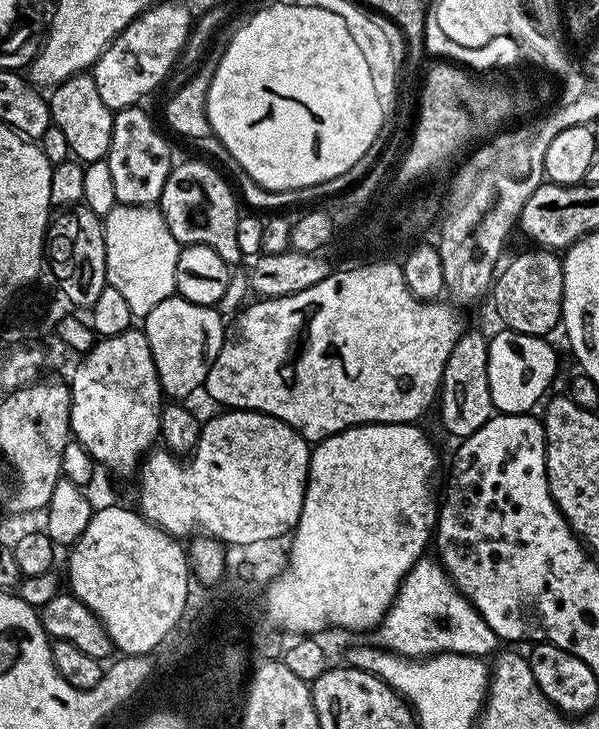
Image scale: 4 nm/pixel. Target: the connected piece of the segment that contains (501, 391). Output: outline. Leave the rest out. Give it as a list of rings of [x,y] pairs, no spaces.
[[[501,327],[499,331],[491,333],[486,362],[492,406],[505,416],[523,416],[531,413],[532,407],[549,395],[548,387],[556,376],[556,352],[545,337],[522,334],[513,328]]]

